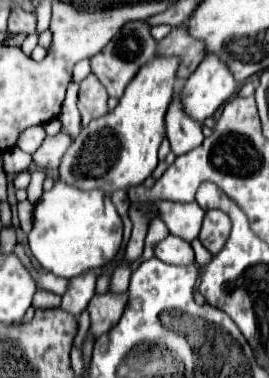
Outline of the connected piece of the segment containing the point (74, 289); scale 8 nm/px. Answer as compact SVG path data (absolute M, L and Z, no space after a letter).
M86 272L86 274L80 274L78 278L72 278L72 282L64 294L64 310L78 316L92 300L94 286L96 286L94 272Z

